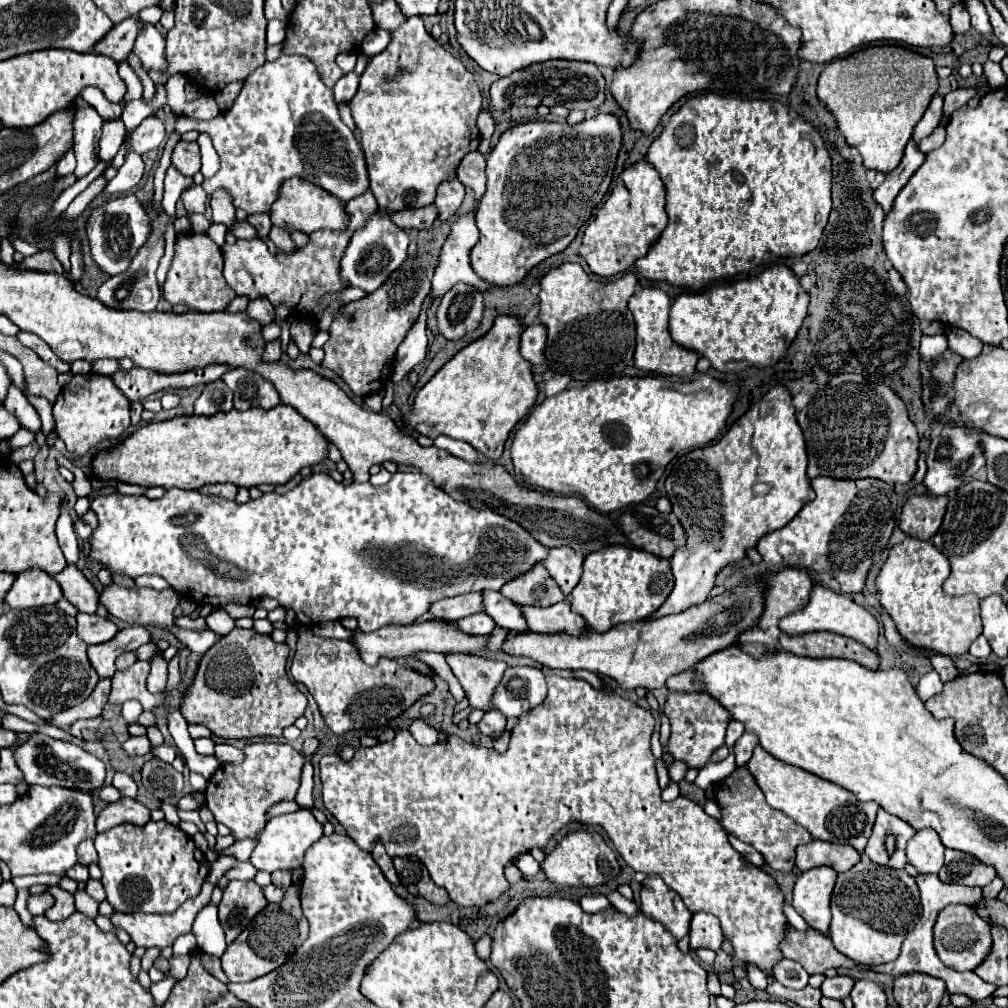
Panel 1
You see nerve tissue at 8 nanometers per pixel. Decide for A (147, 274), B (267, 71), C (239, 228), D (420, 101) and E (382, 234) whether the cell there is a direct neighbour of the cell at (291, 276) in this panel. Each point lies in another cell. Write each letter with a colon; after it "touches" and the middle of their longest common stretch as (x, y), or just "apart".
A: apart
B: touches (357, 197)
C: touches (247, 239)
D: touches (375, 199)
E: touches (347, 246)

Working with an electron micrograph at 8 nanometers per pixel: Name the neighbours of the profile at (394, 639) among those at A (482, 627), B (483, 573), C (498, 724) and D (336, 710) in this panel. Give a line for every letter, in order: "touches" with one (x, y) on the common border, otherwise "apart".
A: touches (469, 634)
B: touches (384, 625)
C: apart
D: touches (366, 662)

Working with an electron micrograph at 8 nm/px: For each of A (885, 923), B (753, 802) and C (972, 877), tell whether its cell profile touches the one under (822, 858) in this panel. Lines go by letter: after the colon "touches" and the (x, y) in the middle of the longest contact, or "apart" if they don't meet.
A: touches (849, 868)
B: touches (797, 848)
C: apart

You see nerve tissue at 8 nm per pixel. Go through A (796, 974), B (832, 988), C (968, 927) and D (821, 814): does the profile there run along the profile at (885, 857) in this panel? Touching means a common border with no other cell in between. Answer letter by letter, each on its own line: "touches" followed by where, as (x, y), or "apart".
A: apart
B: apart
C: apart
D: touches (871, 830)

